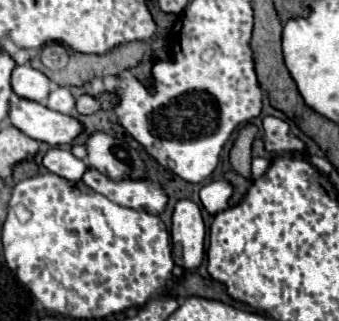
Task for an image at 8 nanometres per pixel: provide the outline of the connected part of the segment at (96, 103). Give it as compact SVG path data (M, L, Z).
M81 95L81 97L75 101L75 107L77 107L77 111L79 111L81 115L91 115L91 113L95 113L97 109L103 109L105 105L103 105L101 99L95 99L95 97L91 97L91 95Z

